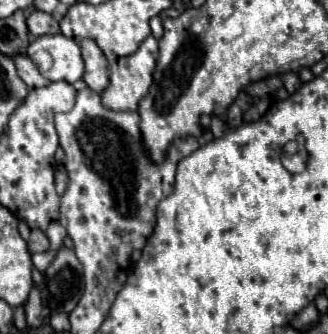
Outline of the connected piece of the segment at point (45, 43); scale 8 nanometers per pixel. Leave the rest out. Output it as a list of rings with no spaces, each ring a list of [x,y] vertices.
[[[63,34],[35,38],[27,54],[37,64],[41,74],[51,82],[65,80],[73,84],[83,76],[81,48],[75,40],[65,38]]]

